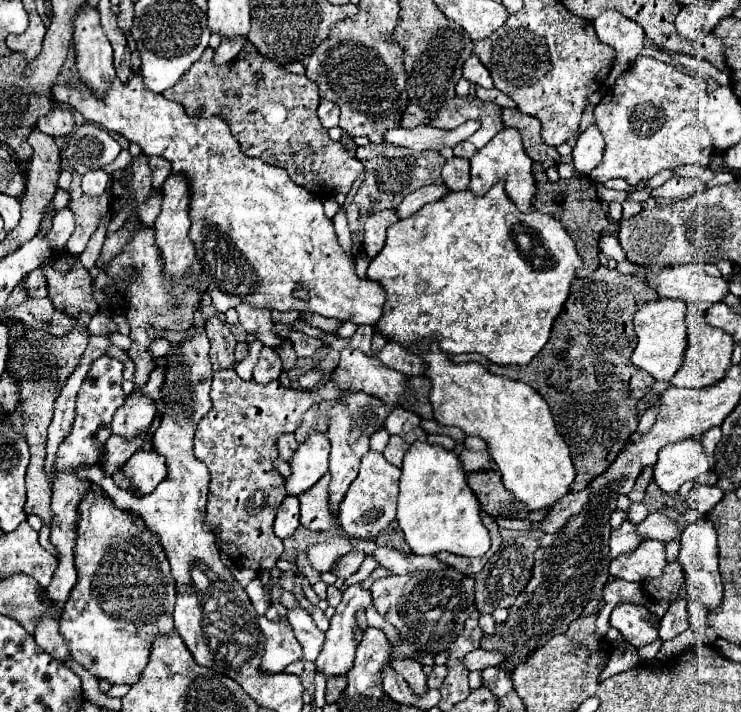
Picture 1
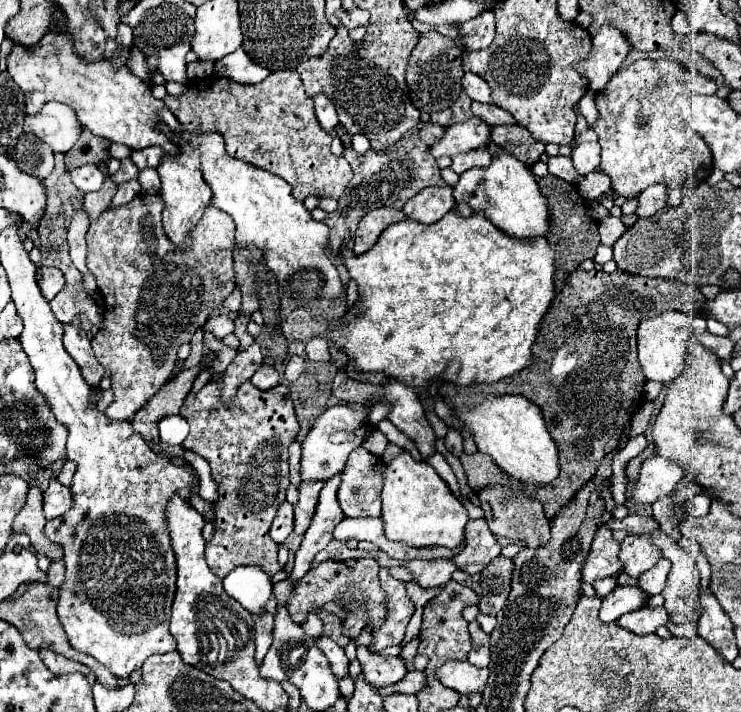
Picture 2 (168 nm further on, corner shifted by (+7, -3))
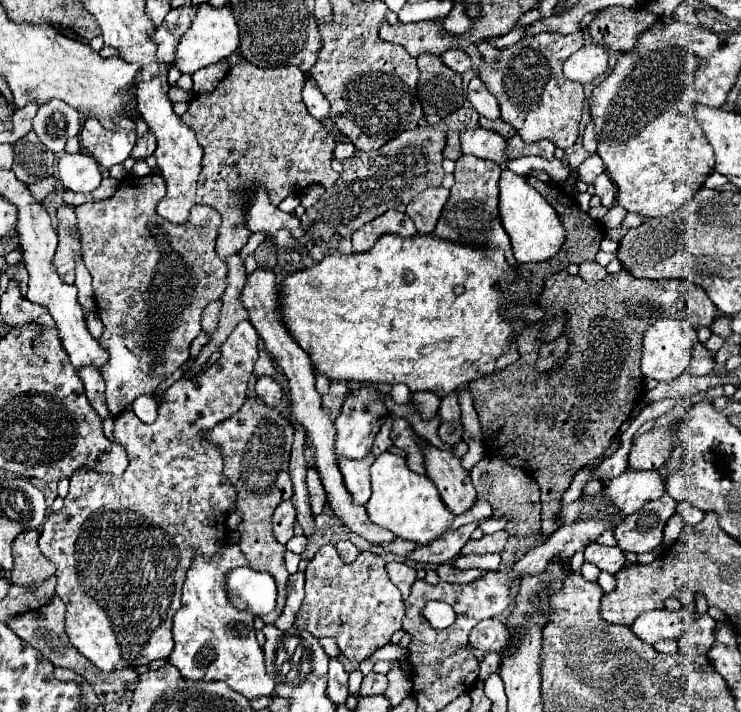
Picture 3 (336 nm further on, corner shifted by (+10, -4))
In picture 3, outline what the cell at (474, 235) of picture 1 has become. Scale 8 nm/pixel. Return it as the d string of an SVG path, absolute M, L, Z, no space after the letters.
M384 234L374 244L374 248L368 252L350 254L350 256L328 254L328 256L324 256L322 262L318 262L310 268L298 270L298 272L290 274L288 278L284 278L282 290L278 292L278 312L282 316L282 322L288 328L290 336L310 356L314 370L324 374L330 382L338 382L338 380L350 382L352 380L352 382L374 382L374 384L406 384L412 392L430 390L436 396L444 398L446 394L458 390L462 384L478 380L478 378L494 372L494 364L496 364L498 356L504 354L514 342L512 322L508 324L506 316L502 314L502 308L506 308L506 304L518 300L520 294L524 290L528 290L524 284L526 284L524 280L518 280L518 284L516 284L516 270L506 264L502 250L466 248L460 244L452 244L448 240L438 240L432 234L428 234L428 236L418 234L416 238L400 238L396 234Z

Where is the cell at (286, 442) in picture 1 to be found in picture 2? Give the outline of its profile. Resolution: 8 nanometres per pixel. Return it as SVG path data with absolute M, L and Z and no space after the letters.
M295 441L295 443L289 445L289 469L291 469L289 479L297 481L297 483L301 481L299 479L299 457L301 457L301 443Z

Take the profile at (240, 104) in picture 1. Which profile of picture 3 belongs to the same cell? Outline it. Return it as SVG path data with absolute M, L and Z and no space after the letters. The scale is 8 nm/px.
M242 58L242 62L228 72L228 76L212 94L194 96L190 100L188 112L182 116L182 120L186 120L186 124L196 132L198 142L204 148L196 202L208 204L222 214L222 224L216 238L216 254L222 260L230 254L240 252L252 234L246 228L246 208L250 200L246 194L250 190L254 190L256 186L266 188L270 202L278 206L288 194L300 194L310 184L322 184L324 188L330 188L338 178L338 174L330 166L336 142L324 128L324 124L320 120L314 120L314 116L310 116L308 108L302 104L304 82L306 74L296 66L260 68Z

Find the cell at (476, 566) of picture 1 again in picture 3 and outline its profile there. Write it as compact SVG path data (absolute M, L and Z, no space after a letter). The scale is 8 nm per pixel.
M506 530L502 532L496 532L496 534L490 534L490 536L484 536L480 540L468 540L466 546L462 548L462 554L488 554L488 552L502 552L504 550L504 544L508 542L510 534Z

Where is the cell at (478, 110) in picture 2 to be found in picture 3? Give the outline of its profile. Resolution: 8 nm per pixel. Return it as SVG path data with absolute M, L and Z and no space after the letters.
M480 118L480 128L486 128L486 130L494 130L494 132L498 132L500 136L504 136L506 140L508 138L514 138L516 136L516 130L510 126L510 124L506 124L504 120L488 120L488 118Z

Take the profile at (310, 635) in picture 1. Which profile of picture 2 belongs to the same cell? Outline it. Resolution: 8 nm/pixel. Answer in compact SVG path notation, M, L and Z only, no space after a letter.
M321 635L321 637L315 637L315 647L317 647L317 649L321 649L321 651L325 653L325 657L327 657L327 659L329 659L329 663L331 663L333 673L337 675L337 679L341 679L341 677L345 677L345 675L347 675L349 659L347 659L345 651L343 651L335 641L331 641L329 637Z

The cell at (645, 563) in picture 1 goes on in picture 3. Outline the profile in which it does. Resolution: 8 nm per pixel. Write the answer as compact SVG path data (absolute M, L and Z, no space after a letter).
M666 492L658 500L648 500L638 512L626 516L614 528L618 548L634 554L654 550L662 544L662 530L674 512L676 500Z

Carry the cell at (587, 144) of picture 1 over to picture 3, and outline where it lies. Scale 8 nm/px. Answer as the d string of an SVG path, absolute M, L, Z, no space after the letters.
M592 154L592 156L588 156L588 158L582 162L582 166L580 166L580 170L578 170L578 178L590 186L590 184L594 184L596 176L600 176L604 170L606 170L606 168L604 168L600 156L598 156L598 154Z

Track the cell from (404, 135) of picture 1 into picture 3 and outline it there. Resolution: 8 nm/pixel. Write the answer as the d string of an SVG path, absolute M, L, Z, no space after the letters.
M466 130L460 134L462 152L472 154L484 160L494 160L496 164L506 164L510 158L506 156L506 140L492 130Z

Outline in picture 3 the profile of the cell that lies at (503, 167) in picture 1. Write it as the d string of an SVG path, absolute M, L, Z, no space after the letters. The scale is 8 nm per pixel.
M502 172L500 178L500 218L512 240L512 250L516 260L522 262L544 262L560 252L566 230L556 214L556 210L526 182L526 176Z

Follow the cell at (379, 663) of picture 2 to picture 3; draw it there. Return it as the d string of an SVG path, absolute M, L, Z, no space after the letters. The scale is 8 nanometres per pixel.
M370 672L368 676L364 676L362 680L362 688L360 688L360 694L362 696L380 696L384 694L388 688L388 678L384 674L376 674L376 672Z

